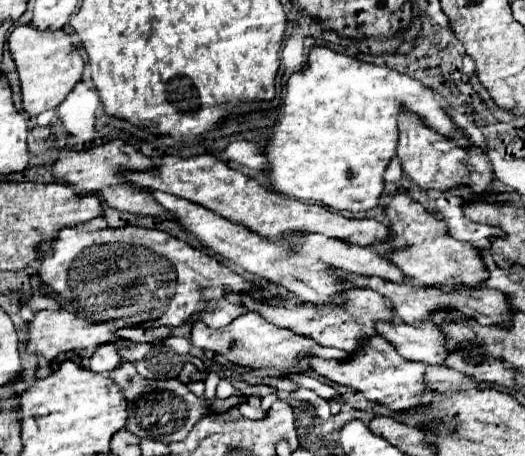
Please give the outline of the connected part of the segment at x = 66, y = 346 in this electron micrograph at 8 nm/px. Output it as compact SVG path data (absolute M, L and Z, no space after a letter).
M64 309L60 311L40 311L34 315L34 321L28 325L28 343L26 351L34 355L44 355L48 361L54 361L60 353L74 351L80 357L92 357L92 353L106 343L120 343L122 337L118 337L114 331L108 329L106 323L88 323L80 319L74 313L68 313Z

